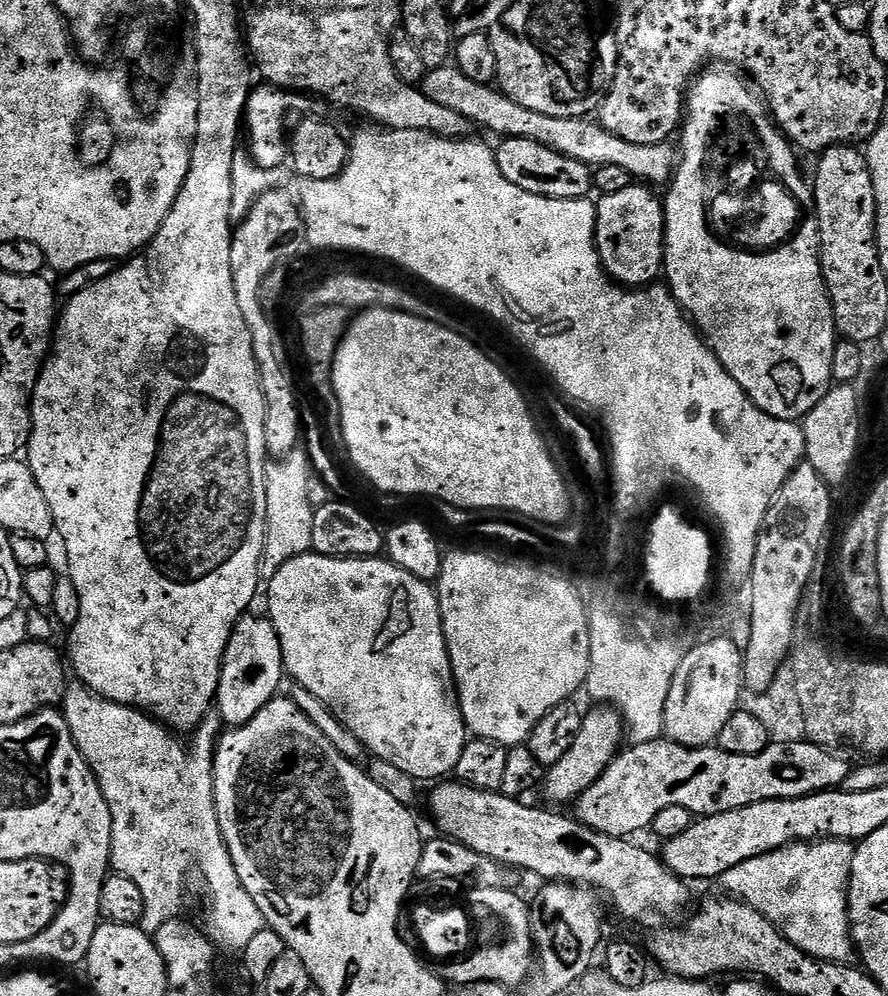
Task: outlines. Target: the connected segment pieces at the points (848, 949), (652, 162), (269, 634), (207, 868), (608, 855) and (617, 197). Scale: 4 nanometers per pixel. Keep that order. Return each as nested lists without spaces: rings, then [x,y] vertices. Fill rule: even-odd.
[[[847,840],[793,842],[776,852],[767,852],[734,866],[722,878],[723,891],[761,912],[806,954],[846,964],[857,955],[848,921],[848,881],[852,879],[853,851],[853,845]]]
[[[449,62],[441,68],[428,69],[428,73],[424,75],[418,87],[426,94],[426,98],[430,98],[430,102],[439,102],[449,110],[462,114],[464,118],[470,118],[473,125],[479,129],[482,127],[488,132],[497,132],[497,137],[513,136],[537,140],[544,146],[550,146],[552,150],[578,158],[580,162],[593,166],[601,164],[604,168],[621,168],[622,171],[629,172],[637,181],[647,182],[652,186],[667,185],[676,174],[678,152],[671,143],[638,146],[638,142],[626,142],[607,132],[598,122],[588,118],[567,120],[526,110],[526,106],[518,106],[518,102],[504,95],[499,87],[492,84],[479,84],[466,78],[466,74],[462,74],[462,70],[457,68],[455,63]]]
[[[245,614],[234,626],[230,634],[230,642],[226,646],[226,654],[220,671],[220,681],[214,701],[215,711],[225,720],[228,728],[241,728],[262,706],[277,699],[280,683],[286,680],[284,655],[278,638],[278,630],[274,630],[267,615],[252,616]]]
[[[83,686],[69,687],[64,696],[62,714],[70,726],[78,750],[92,768],[96,780],[100,783],[102,794],[110,806],[111,871],[130,878],[130,882],[134,882],[143,892],[144,917],[140,920],[139,927],[149,934],[155,934],[162,922],[181,915],[180,903],[184,900],[184,883],[188,880],[188,871],[193,864],[208,887],[208,924],[216,931],[215,939],[228,948],[244,949],[246,942],[250,942],[250,938],[254,938],[254,934],[261,932],[266,925],[262,910],[258,910],[258,906],[254,906],[254,898],[246,894],[246,886],[242,886],[238,870],[234,870],[228,847],[220,838],[218,814],[212,799],[214,736],[201,731],[201,736],[193,742],[192,749],[187,752],[180,741],[183,739],[147,712],[104,700]]]
[[[440,782],[435,785],[436,788],[432,792],[432,816],[436,819],[436,824],[441,828],[445,837],[458,841],[462,846],[466,846],[470,850],[474,850],[479,856],[484,857],[485,861],[492,862],[497,860],[500,864],[509,864],[512,868],[525,868],[528,872],[533,872],[536,876],[545,876],[543,879],[548,882],[567,882],[569,884],[579,884],[581,886],[587,886],[589,888],[595,888],[599,890],[605,897],[608,896],[612,899],[612,904],[625,916],[628,920],[656,920],[661,916],[664,922],[676,922],[680,915],[684,911],[689,911],[688,903],[691,902],[692,896],[688,893],[689,885],[685,881],[681,880],[679,876],[676,876],[672,871],[664,865],[663,859],[659,855],[656,856],[652,852],[647,852],[644,848],[639,848],[638,845],[632,844],[631,839],[621,838],[618,836],[607,836],[602,834],[598,830],[594,830],[590,826],[581,824],[579,820],[573,818],[571,815],[559,816],[556,812],[547,812],[544,808],[531,808],[530,805],[524,804],[523,799],[515,796],[504,796],[498,792],[483,792],[477,788],[472,788],[469,784],[461,784],[459,782],[451,782],[452,784],[444,784],[448,782]]]
[[[632,182],[629,188],[620,188],[617,192],[608,192],[601,200],[595,201],[596,206],[596,248],[600,252],[600,260],[604,263],[604,271],[612,277],[613,280],[625,286],[647,286],[661,275],[664,267],[664,201],[658,195],[655,196],[651,187],[645,186],[640,182]]]

